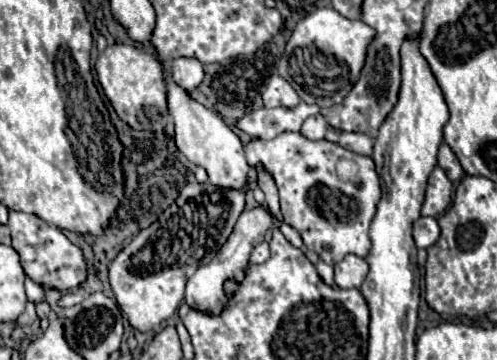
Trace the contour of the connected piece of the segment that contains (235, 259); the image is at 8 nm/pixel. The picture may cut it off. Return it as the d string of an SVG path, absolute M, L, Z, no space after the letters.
M257 206L257 208L253 208L253 210L245 210L245 212L239 216L239 220L237 220L237 224L235 224L235 228L233 228L229 240L227 240L227 242L223 244L223 248L217 252L217 256L215 256L209 264L199 266L197 272L187 280L185 302L187 302L191 308L195 308L195 310L209 310L209 312L219 314L219 312L225 308L225 304L227 304L227 296L225 296L225 292L223 292L223 282L225 282L227 278L235 278L235 280L241 280L241 278L243 278L243 270L245 270L247 264L249 264L249 254L251 254L251 250L253 250L257 244L263 242L263 236L265 236L265 232L267 232L269 228L273 228L273 216L271 216L271 212L269 212L265 206Z

